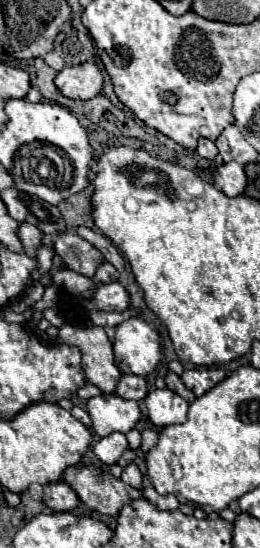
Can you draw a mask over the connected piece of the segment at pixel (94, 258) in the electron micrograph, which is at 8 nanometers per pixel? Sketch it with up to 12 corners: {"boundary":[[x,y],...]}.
{"boundary":[[72,232],[54,238],[64,268],[92,278],[100,250]]}

